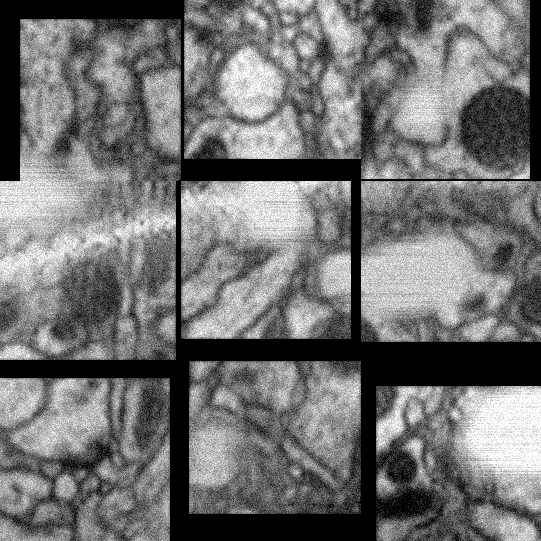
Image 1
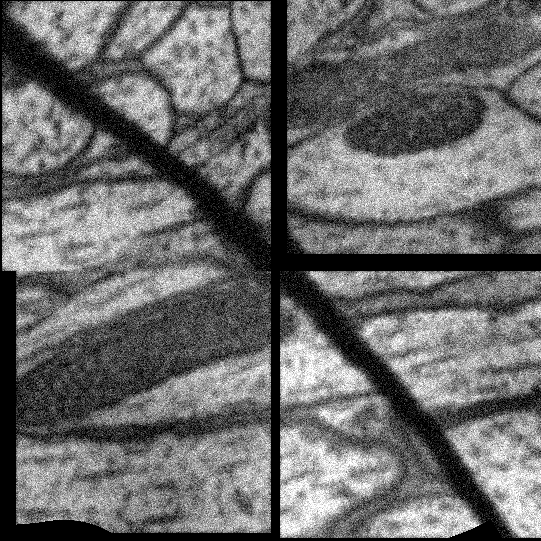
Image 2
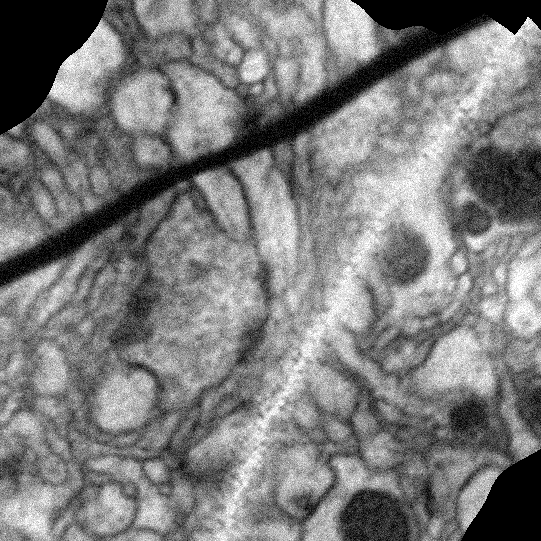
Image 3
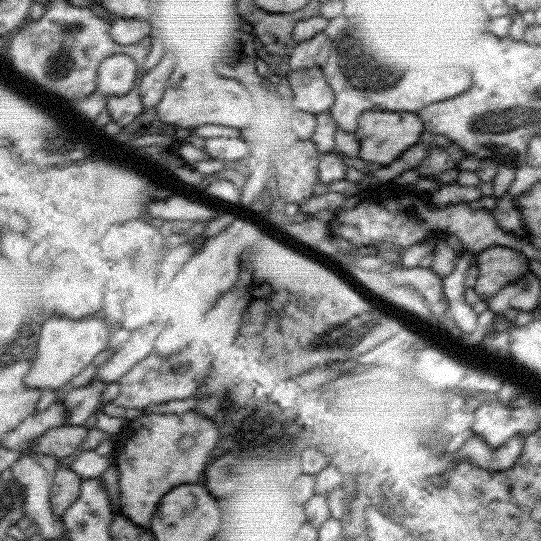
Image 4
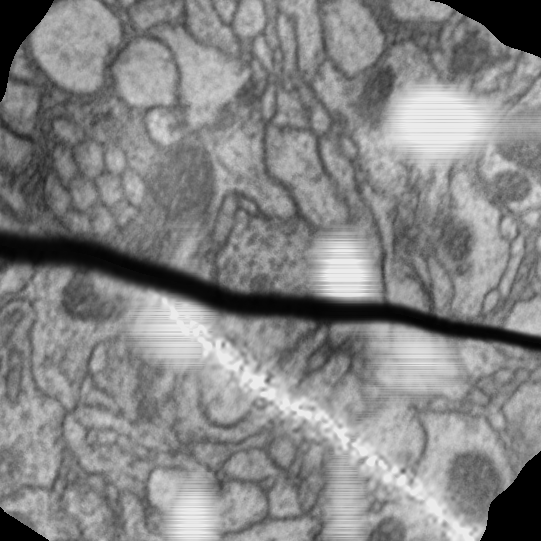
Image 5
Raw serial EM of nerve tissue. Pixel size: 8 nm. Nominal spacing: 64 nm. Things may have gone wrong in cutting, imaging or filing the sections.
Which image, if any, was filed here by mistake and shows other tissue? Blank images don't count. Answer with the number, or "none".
2

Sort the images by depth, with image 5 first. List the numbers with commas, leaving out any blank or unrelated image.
5, 3, 4, 1

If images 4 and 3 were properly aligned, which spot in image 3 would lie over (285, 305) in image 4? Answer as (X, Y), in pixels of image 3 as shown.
(207, 281)

